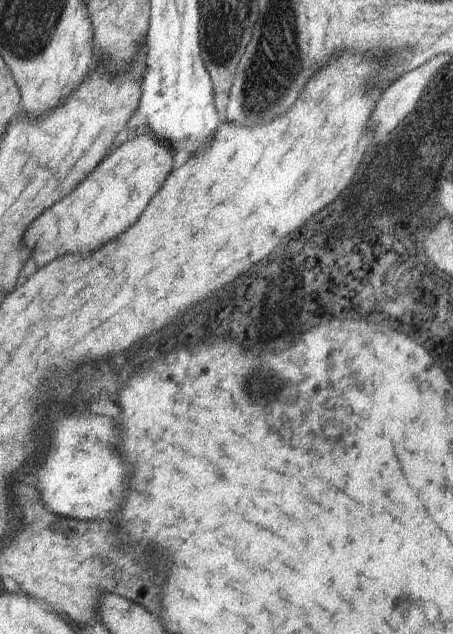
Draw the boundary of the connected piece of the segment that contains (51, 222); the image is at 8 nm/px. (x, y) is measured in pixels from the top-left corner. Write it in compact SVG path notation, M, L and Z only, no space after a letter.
M148 130L134 134L104 159L66 200L54 204L54 208L32 224L24 246L32 248L32 258L40 268L70 254L70 250L72 254L100 250L140 220L154 194L166 182L171 166L174 166L174 148L166 140Z

